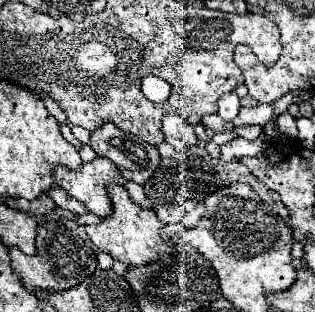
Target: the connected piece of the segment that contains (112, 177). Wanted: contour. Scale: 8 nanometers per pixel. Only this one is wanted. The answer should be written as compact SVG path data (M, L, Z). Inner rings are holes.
M100 156L94 158L92 162L84 164L82 170L78 170L78 172L66 170L64 166L58 166L58 168L54 170L54 180L56 180L56 186L64 188L72 198L76 198L76 200L80 200L82 204L86 204L86 208L88 208L92 214L100 216L100 218L108 218L108 216L112 214L112 200L110 200L108 190L106 190L108 184L124 186L124 188L128 190L130 198L132 198L138 206L142 206L142 208L146 208L146 210L152 210L152 204L150 204L148 196L144 194L144 186L138 186L138 184L134 184L134 182L128 182L128 180L118 172L118 168L114 166L114 162L110 162L110 160L106 160L106 158L100 158Z

